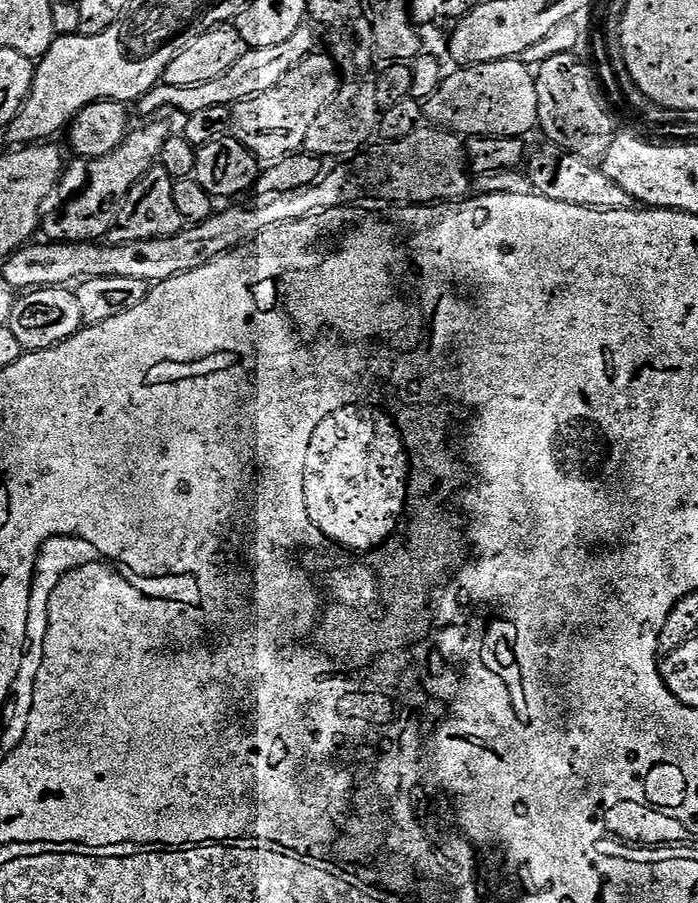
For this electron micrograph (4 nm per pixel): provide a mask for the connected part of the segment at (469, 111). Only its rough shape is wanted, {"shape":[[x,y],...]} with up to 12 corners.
{"shape":[[519,59],[465,67],[426,100],[433,125],[474,136],[539,122]]}

